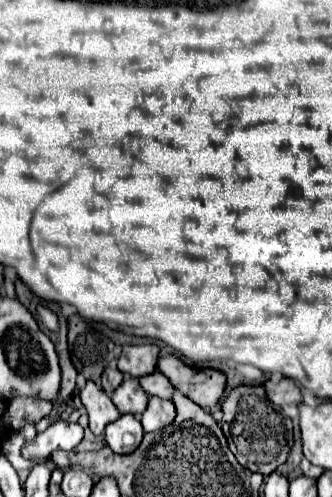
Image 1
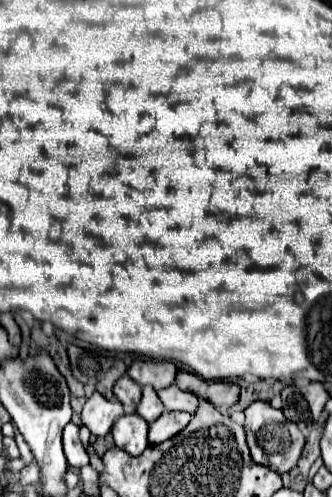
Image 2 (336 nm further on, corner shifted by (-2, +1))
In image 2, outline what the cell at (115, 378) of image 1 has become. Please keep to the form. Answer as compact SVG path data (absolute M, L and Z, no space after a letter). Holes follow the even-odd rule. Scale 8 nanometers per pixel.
M123 375L119 383L115 383L113 391L115 391L115 397L121 401L121 405L125 407L125 413L135 413L141 401L141 387L133 379Z

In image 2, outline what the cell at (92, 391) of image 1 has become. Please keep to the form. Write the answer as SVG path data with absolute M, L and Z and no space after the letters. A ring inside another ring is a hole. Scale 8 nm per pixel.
M93 393L81 411L83 425L89 427L89 431L97 437L105 437L113 423L123 415L123 405L119 401L107 401L101 393Z

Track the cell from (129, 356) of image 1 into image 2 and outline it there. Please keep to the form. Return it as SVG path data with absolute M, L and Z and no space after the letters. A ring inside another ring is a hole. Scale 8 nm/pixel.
M137 359L129 367L127 375L139 385L151 385L155 391L171 387L175 383L177 367L171 361L147 361Z

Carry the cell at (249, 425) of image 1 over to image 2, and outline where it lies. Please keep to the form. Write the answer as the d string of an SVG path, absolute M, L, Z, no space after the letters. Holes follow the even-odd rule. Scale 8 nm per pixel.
M255 401L245 409L245 431L247 431L247 443L251 449L251 457L255 459L255 463L263 463L265 467L271 467L277 473L289 473L299 457L301 451L305 447L305 437L303 433L297 429L295 423L287 421L283 411L273 409L269 403L265 401Z

